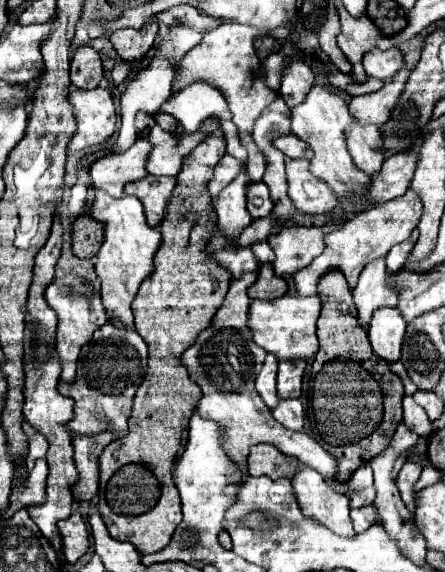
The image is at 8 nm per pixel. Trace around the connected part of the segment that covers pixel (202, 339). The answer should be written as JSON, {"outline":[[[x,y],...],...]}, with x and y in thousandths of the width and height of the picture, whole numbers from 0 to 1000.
{"outline":[[[553,479],[553,486],[539,486],[535,493],[517,497],[517,507],[481,549],[472,570],[454,577],[440,591],[440,598],[409,619],[409,636],[422,643],[427,661],[454,678],[454,696],[445,705],[445,722],[463,734],[485,734],[508,752],[503,759],[503,780],[517,801],[535,804],[544,822],[553,822],[553,797],[557,783],[571,776],[616,776],[634,794],[661,797],[674,808],[701,815],[715,822],[733,839],[755,843],[760,832],[760,808],[746,794],[733,794],[733,787],[710,773],[706,759],[692,759],[683,752],[647,752],[629,738],[620,738],[602,717],[602,710],[589,703],[580,685],[571,682],[571,664],[593,636],[598,612],[571,601],[566,577],[557,570],[557,545],[562,545],[562,517],[557,503],[575,493],[580,479]]]}

